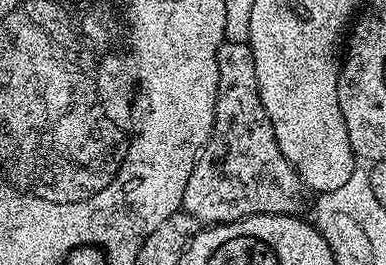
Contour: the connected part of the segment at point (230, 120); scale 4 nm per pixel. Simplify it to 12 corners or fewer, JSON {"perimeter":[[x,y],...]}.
{"perimeter":[[246,42],[217,48],[215,123],[182,209],[302,215]]}

